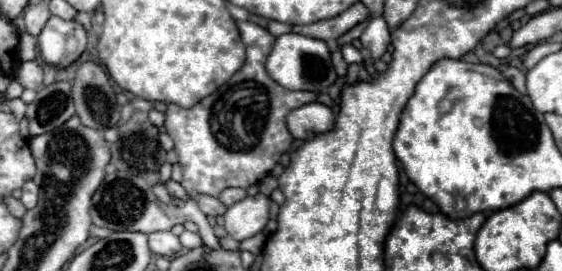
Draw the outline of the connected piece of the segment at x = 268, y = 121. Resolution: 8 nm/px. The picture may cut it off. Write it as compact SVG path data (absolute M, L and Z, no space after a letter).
M249 21L237 23L241 39L247 47L243 67L215 93L191 109L167 105L165 127L175 141L179 165L183 167L183 187L189 195L217 197L227 187L247 189L259 183L281 155L291 147L293 137L285 125L285 117L295 107L315 101L317 95L303 95L303 91L283 91L265 71L265 61L271 51L273 35Z

